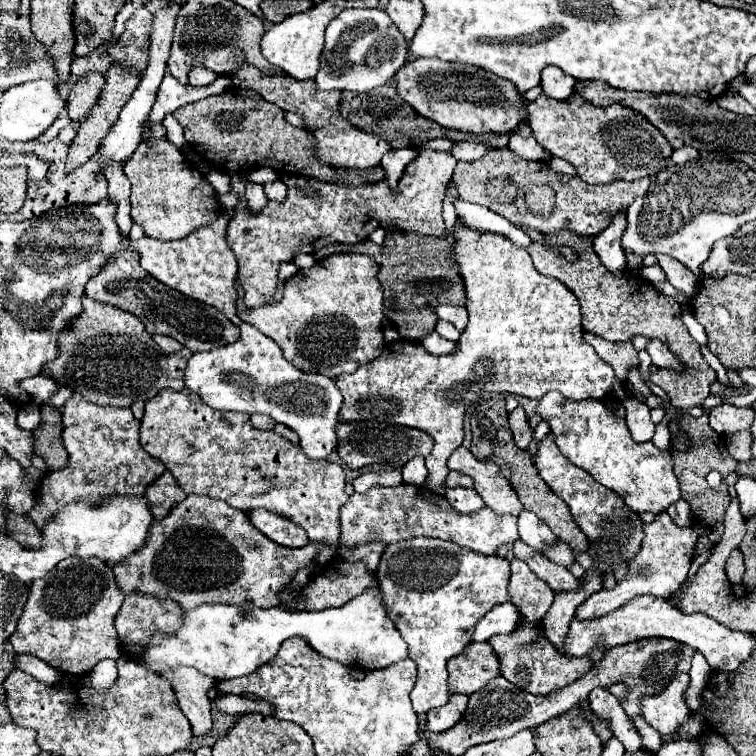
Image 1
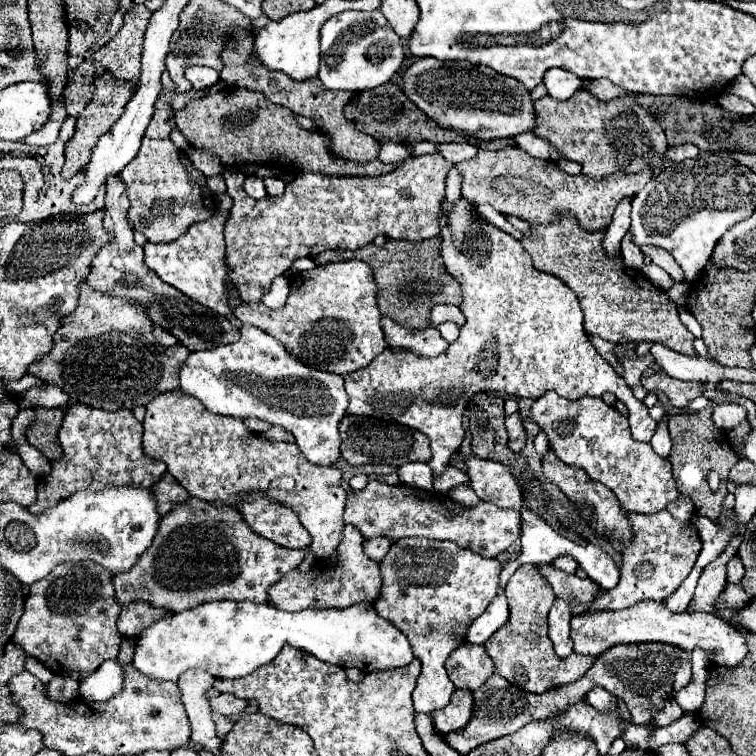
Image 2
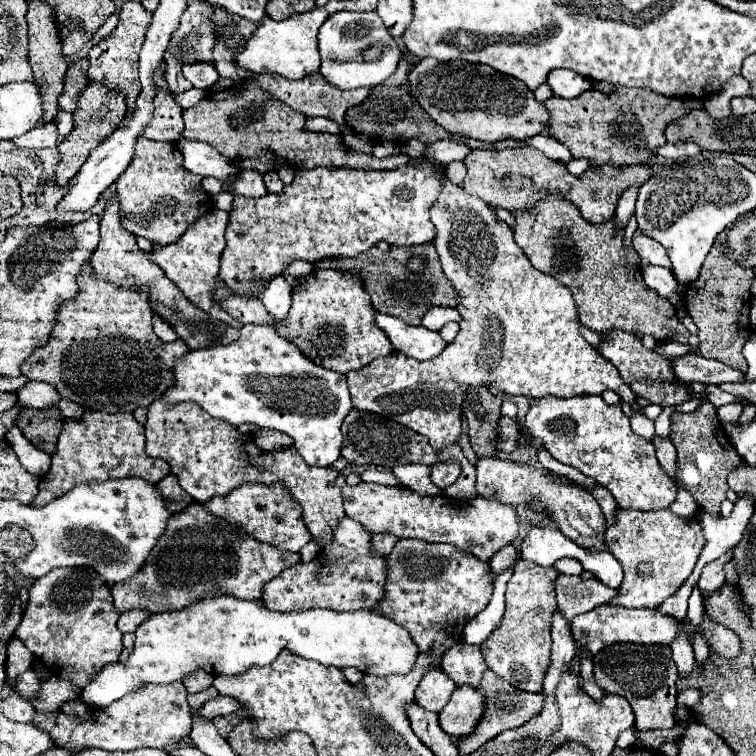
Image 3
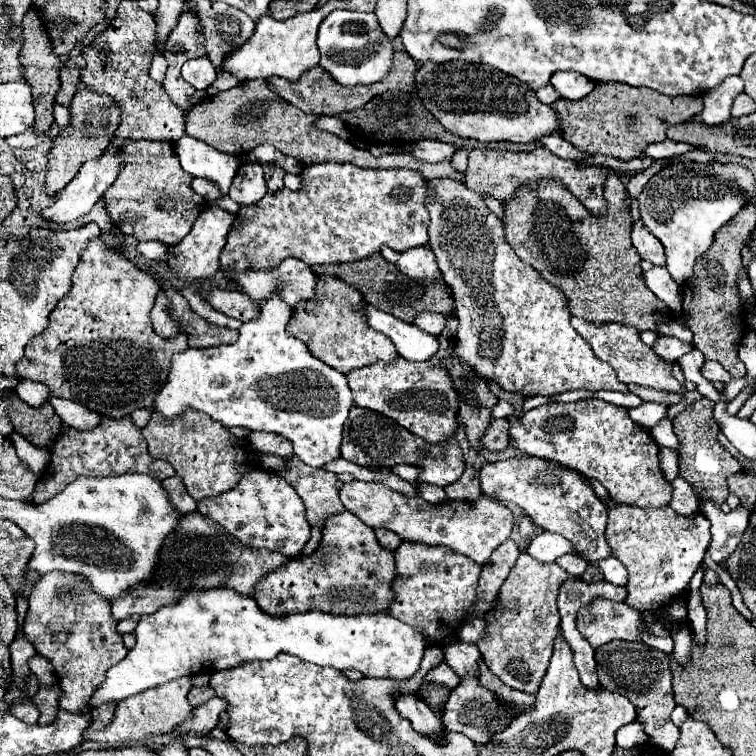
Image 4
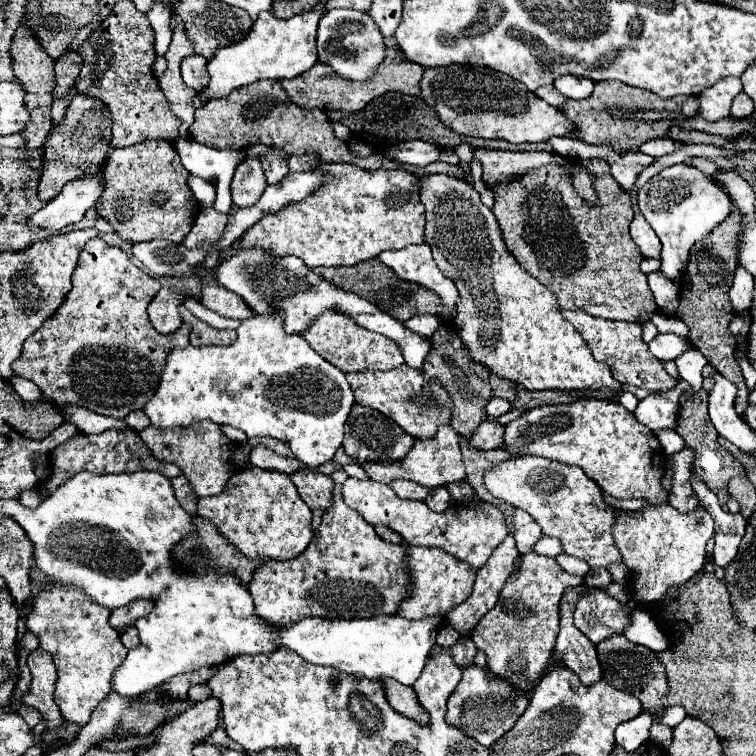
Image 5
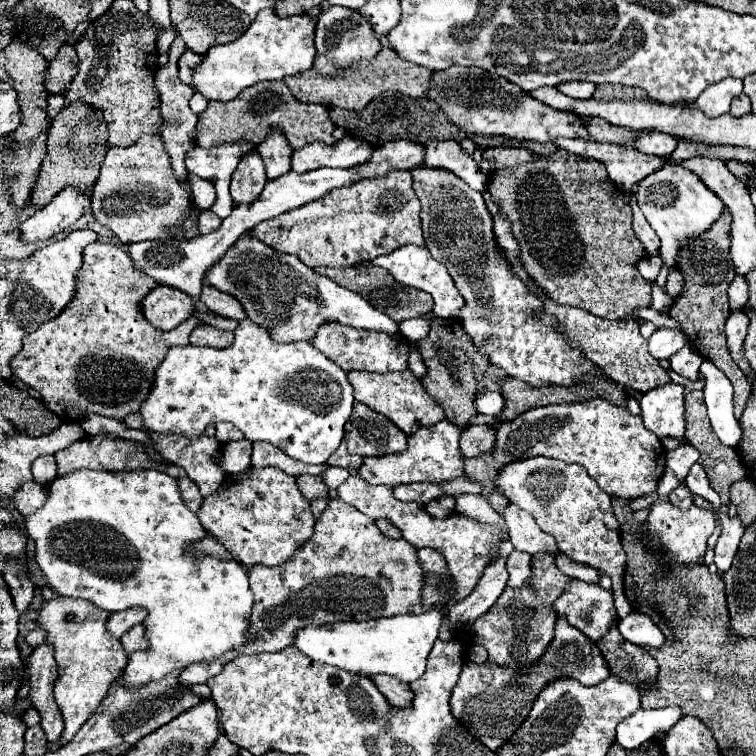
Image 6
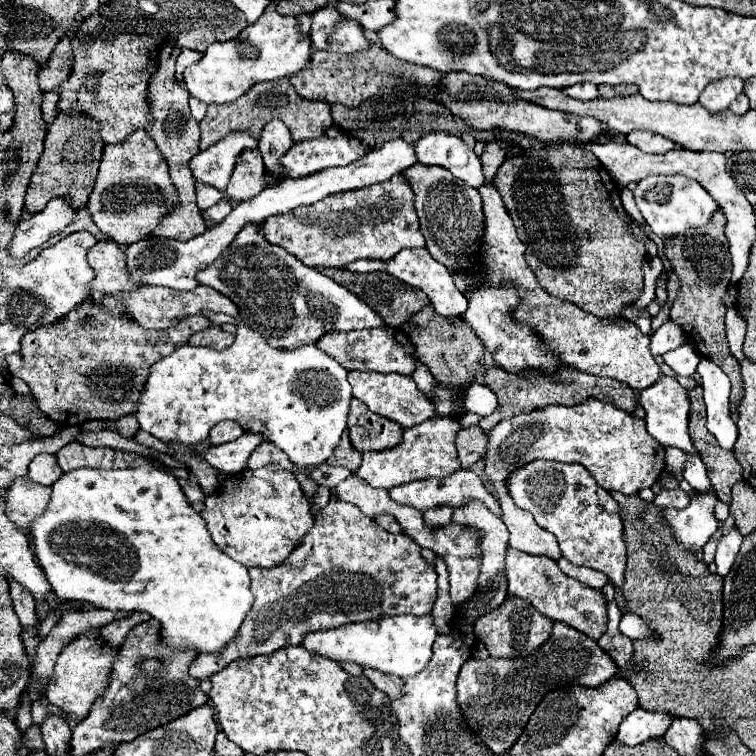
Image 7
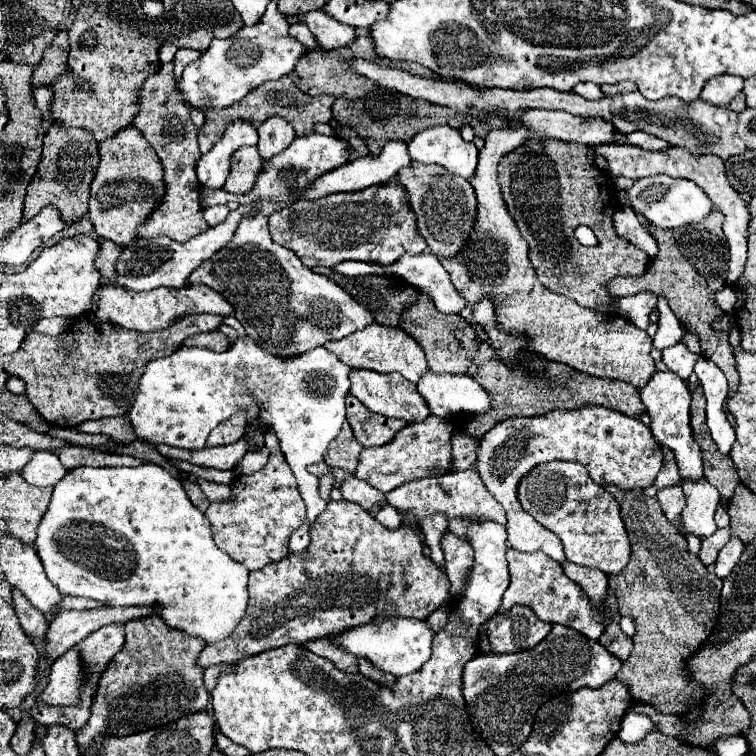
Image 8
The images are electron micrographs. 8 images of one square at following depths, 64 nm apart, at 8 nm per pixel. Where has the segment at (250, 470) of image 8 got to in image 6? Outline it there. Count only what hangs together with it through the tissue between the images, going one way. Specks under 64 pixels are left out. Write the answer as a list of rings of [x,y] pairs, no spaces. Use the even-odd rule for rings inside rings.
[[[254,442],[254,450],[252,450],[252,466],[254,468],[266,468],[266,466],[276,466],[280,470],[284,470],[290,476],[300,476],[300,474],[320,474],[324,472],[324,468],[328,468],[328,464],[320,464],[320,466],[312,466],[312,464],[300,464],[298,460],[292,460],[290,456],[286,456],[280,448],[268,444],[268,442]]]

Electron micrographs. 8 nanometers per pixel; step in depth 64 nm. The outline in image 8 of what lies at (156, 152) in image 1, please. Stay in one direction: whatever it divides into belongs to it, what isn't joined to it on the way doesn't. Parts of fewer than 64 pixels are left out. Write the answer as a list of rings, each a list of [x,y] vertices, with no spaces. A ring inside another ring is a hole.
[[[130,124],[116,136],[98,144],[100,164],[90,186],[90,212],[88,218],[100,238],[116,244],[128,244],[136,240],[136,228],[144,222],[144,216],[152,212],[154,204],[164,196],[164,182],[160,180],[160,160],[152,152],[152,146]]]

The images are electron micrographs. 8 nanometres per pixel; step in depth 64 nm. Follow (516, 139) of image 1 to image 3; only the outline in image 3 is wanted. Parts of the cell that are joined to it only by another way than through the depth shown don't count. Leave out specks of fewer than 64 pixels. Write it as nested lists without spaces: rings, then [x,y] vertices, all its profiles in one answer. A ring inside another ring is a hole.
[[[550,134],[532,136],[532,140],[526,140],[526,144],[542,150],[546,156],[552,156],[554,160],[560,160],[560,162],[564,162],[564,164],[572,160],[572,152],[568,150],[568,146],[564,148],[564,144],[558,142],[558,140],[554,140]]]

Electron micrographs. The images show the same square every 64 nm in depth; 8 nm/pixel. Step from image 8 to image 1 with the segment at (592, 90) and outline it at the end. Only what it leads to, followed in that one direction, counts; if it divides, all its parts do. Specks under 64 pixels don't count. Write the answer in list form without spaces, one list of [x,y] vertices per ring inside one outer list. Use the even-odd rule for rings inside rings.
[[[546,68],[542,72],[542,82],[540,84],[542,84],[546,96],[556,98],[556,100],[568,100],[574,92],[576,82],[578,82],[576,78],[572,78],[570,74],[566,74],[560,68]]]

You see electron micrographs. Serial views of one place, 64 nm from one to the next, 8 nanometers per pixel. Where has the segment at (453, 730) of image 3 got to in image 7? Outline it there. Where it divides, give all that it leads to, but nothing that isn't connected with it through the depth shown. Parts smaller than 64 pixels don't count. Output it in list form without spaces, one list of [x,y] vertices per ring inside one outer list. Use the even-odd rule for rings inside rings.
[[[554,622],[552,636],[530,656],[518,660],[502,660],[488,656],[486,660],[470,658],[458,676],[458,704],[468,726],[494,752],[504,754],[526,728],[532,712],[546,694],[560,686],[598,688],[618,672],[614,660],[588,636],[562,622]]]

